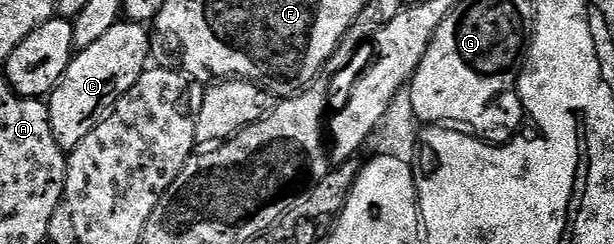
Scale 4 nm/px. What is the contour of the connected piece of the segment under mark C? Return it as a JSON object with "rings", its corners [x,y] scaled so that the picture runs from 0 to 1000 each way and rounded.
{"rings":[[[192,90],[174,123],[174,139],[168,139],[168,156],[161,156],[161,172],[130,201],[121,225],[103,320],[77,398],[83,549],[90,549],[90,582],[96,582],[106,627],[129,598],[129,582],[135,582],[135,566],[142,566],[142,549],[161,516],[161,500],[184,463],[194,402],[200,402],[200,385],[207,385],[207,369],[226,336],[246,262],[243,180],[246,197],[246,131],[238,102]]]}

